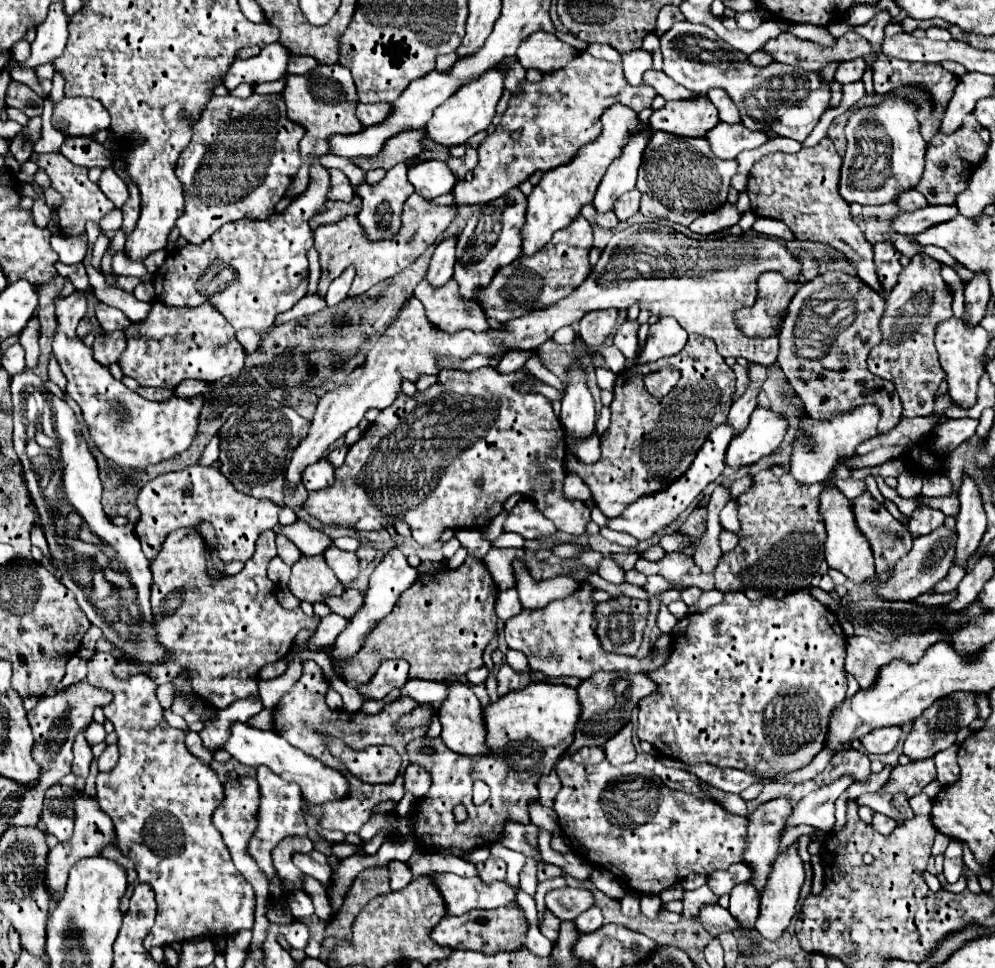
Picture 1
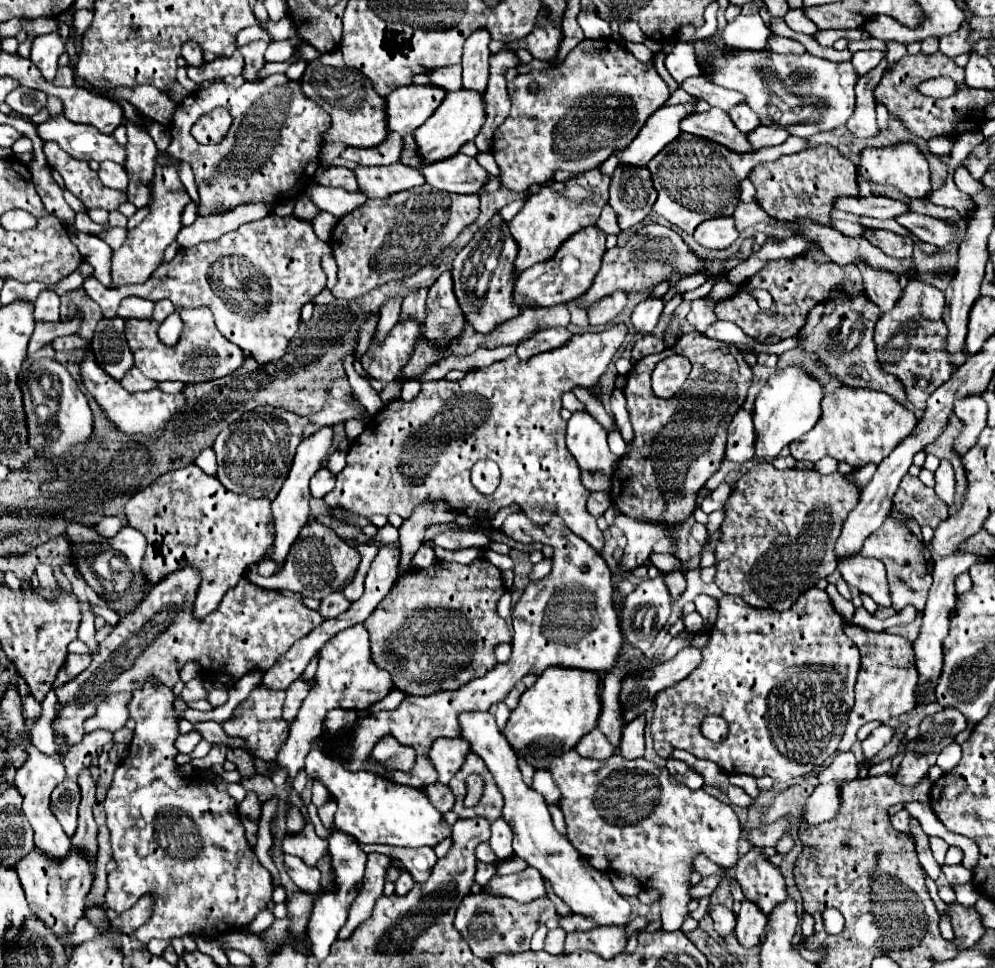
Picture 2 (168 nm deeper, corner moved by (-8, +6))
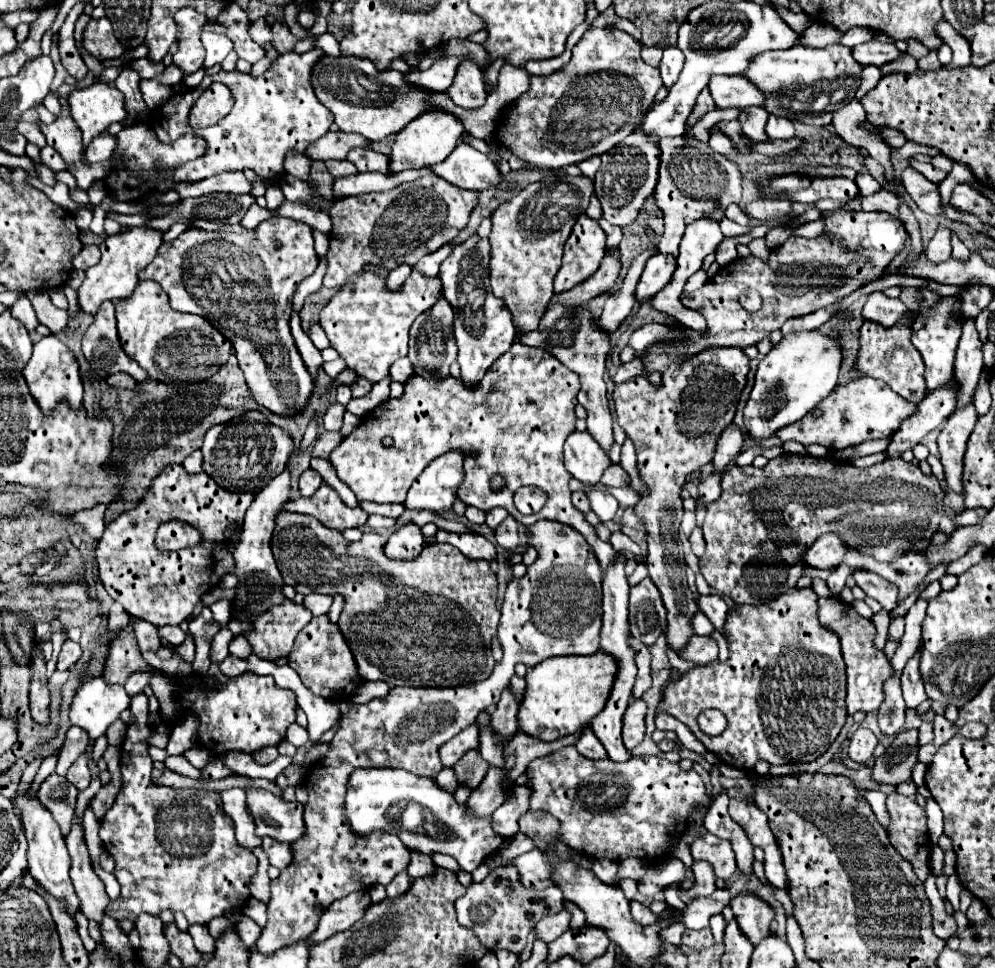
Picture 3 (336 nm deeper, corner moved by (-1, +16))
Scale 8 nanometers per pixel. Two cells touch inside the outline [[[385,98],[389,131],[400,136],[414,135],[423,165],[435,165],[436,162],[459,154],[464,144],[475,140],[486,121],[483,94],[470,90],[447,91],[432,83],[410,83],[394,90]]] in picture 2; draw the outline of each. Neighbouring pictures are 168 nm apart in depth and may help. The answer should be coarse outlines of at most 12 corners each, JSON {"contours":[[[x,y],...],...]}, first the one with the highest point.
{"contours":[[[410,83],[385,97],[389,131],[400,136],[429,120],[446,89]],[[447,91],[414,131],[423,165],[453,158],[486,121],[483,94]]]}

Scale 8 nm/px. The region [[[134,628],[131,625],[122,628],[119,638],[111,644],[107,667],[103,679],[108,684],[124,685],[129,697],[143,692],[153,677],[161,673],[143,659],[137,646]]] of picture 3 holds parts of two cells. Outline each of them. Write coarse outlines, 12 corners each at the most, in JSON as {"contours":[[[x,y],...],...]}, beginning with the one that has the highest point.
{"contours":[[[122,628],[111,644],[105,675],[124,685],[131,672],[150,669],[134,628]],[[153,667],[131,672],[124,684],[129,697],[143,692],[161,673]]]}

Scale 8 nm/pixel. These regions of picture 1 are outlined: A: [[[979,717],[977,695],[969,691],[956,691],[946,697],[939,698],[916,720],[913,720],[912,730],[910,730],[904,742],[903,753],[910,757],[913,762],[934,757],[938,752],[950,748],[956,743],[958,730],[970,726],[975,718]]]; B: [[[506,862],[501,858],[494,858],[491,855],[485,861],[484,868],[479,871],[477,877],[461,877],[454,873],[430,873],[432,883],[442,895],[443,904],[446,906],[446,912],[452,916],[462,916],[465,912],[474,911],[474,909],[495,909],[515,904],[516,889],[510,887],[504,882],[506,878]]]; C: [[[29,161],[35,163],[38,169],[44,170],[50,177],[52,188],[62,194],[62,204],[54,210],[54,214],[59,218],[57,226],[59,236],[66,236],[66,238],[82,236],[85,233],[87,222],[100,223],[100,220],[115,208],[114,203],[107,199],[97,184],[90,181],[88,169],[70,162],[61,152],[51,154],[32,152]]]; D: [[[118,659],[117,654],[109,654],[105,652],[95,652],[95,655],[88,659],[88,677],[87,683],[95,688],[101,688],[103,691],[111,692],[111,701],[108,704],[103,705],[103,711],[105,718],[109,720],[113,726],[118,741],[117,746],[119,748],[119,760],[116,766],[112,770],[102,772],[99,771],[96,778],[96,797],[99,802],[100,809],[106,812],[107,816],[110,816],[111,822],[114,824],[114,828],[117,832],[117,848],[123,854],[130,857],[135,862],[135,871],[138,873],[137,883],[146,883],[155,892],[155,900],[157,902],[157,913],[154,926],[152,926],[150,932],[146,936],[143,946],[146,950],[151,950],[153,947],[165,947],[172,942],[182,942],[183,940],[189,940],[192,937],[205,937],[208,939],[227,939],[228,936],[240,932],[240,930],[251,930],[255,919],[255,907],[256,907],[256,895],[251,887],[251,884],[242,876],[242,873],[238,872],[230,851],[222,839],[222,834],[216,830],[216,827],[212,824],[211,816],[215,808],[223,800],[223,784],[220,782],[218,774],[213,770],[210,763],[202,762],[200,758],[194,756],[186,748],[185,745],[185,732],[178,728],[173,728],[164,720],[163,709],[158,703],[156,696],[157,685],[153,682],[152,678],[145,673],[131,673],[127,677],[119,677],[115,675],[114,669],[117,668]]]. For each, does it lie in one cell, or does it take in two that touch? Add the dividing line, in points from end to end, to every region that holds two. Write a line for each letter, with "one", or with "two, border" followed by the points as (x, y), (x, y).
A: one
B: two, border (477, 877), (484, 883), (503, 881)
C: one
D: one

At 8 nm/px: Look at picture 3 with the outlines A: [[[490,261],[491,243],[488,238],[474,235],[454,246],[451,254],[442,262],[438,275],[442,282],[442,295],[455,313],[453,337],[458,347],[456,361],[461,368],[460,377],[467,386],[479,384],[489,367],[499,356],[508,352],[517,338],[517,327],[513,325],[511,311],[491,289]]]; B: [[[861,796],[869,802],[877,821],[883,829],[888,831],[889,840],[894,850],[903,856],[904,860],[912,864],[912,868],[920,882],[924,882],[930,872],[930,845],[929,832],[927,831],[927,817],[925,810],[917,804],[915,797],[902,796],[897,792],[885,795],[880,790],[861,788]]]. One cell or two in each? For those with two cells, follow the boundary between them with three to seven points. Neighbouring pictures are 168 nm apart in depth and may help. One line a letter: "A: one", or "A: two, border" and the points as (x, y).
A: one
B: two, border (887, 796), (885, 798), (885, 806), (889, 814), (888, 830)

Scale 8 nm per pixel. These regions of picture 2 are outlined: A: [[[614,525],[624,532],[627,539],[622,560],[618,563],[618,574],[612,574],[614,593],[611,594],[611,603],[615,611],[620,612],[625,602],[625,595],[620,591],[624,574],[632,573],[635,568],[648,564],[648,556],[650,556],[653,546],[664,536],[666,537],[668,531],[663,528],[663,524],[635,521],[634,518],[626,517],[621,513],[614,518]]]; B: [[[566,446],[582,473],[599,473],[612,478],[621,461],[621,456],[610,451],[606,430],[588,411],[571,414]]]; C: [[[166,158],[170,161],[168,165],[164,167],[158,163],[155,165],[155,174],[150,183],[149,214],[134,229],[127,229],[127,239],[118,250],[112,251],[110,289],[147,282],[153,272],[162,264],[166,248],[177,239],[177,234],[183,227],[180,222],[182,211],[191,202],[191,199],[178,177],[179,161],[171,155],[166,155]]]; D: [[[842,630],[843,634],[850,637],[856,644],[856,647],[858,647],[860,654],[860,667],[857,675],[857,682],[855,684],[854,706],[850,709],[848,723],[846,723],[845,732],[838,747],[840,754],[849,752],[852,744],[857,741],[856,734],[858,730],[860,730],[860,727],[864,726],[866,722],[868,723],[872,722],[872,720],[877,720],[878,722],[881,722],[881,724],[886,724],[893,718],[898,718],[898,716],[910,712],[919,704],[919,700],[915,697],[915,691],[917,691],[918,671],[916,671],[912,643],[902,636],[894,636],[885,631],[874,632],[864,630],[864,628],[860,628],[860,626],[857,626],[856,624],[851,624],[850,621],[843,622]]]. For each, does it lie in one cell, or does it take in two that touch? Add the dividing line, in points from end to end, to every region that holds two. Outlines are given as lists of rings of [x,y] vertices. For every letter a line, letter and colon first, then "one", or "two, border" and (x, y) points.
A: one
B: one
C: one
D: one

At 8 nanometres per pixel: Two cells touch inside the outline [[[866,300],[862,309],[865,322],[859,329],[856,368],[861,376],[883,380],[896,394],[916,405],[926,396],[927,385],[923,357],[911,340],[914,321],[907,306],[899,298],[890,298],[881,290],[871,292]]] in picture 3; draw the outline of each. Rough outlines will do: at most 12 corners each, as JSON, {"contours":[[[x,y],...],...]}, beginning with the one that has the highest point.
{"contours":[[[871,292],[863,306],[866,320],[894,327],[909,314],[899,298]],[[910,314],[866,320],[856,368],[912,404],[926,396]]]}

